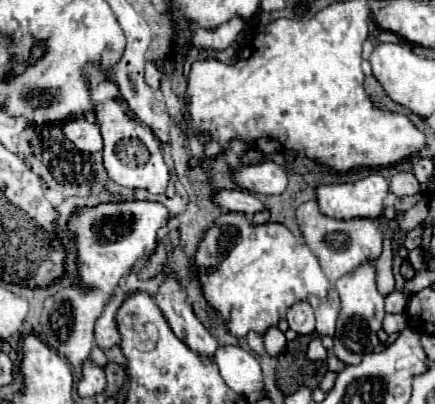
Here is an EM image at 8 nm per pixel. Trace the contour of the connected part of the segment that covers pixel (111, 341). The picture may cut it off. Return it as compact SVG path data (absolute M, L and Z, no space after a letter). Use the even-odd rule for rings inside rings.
M117 293L109 299L109 303L105 305L101 317L97 319L95 325L95 345L99 345L103 351L117 345L119 343L119 331L117 331L117 323L115 323L115 313L119 309L119 305L125 301L127 293Z

